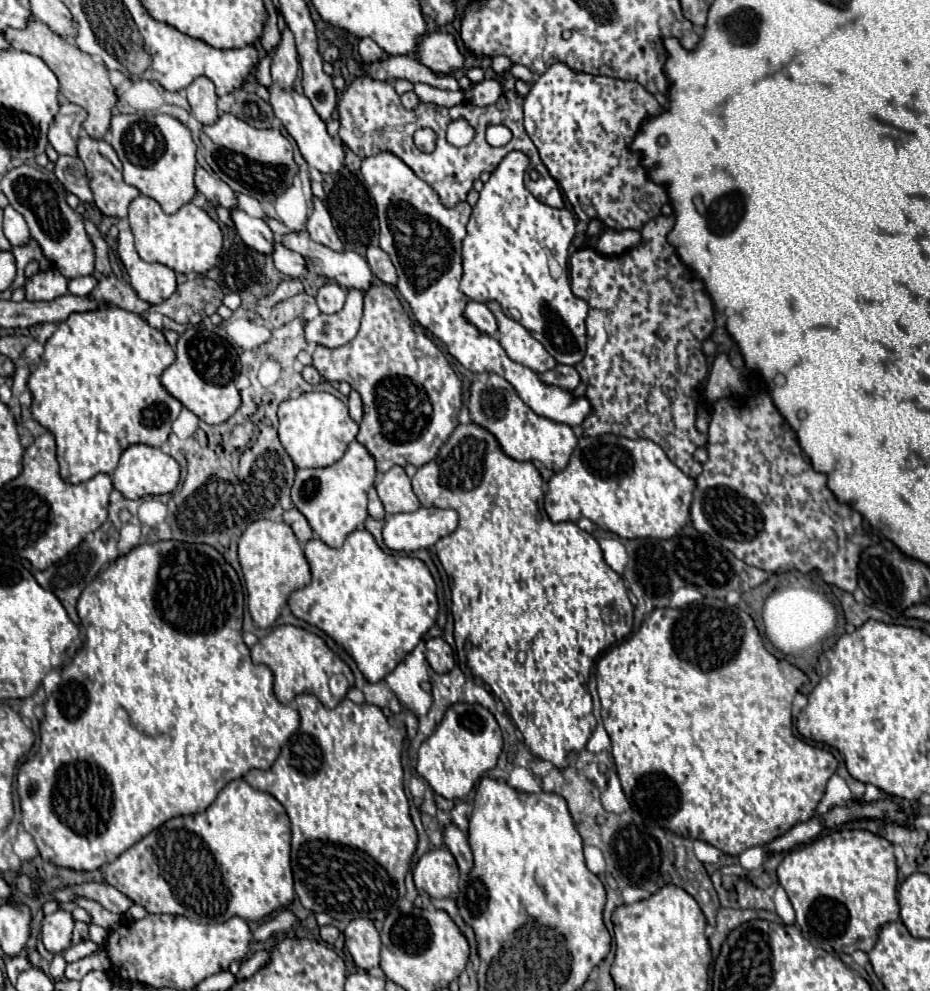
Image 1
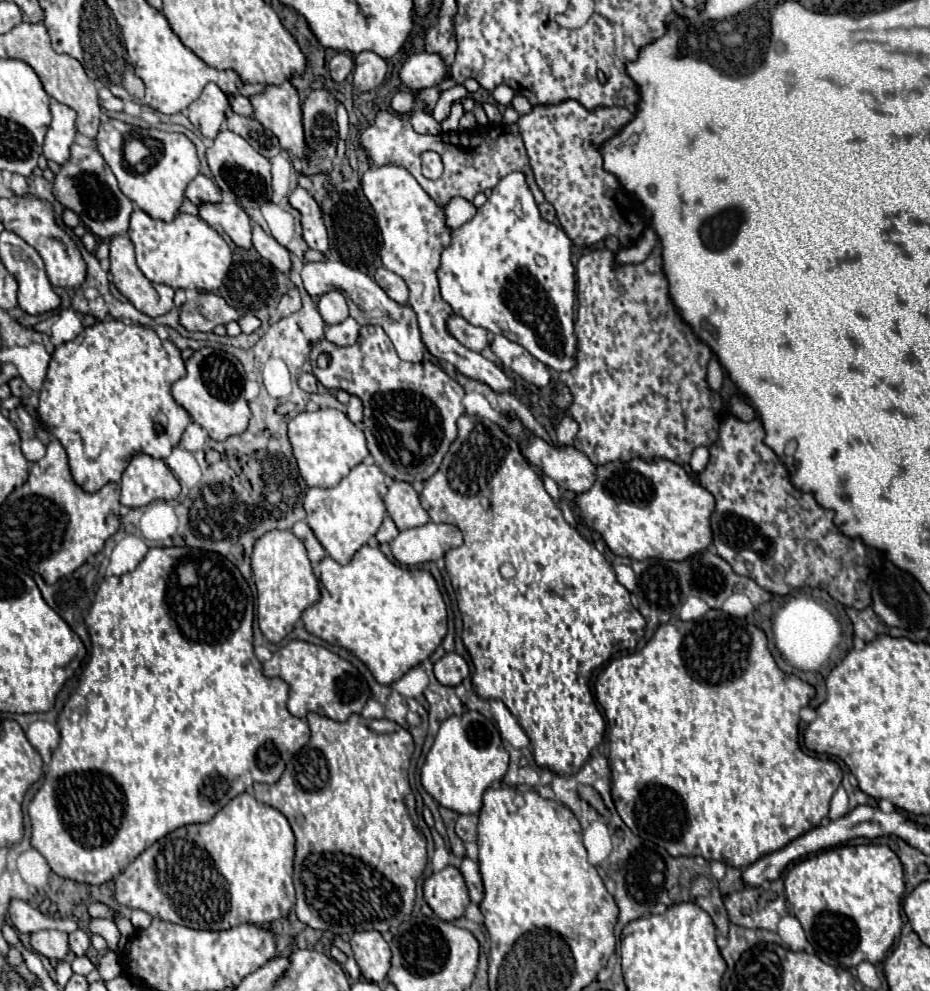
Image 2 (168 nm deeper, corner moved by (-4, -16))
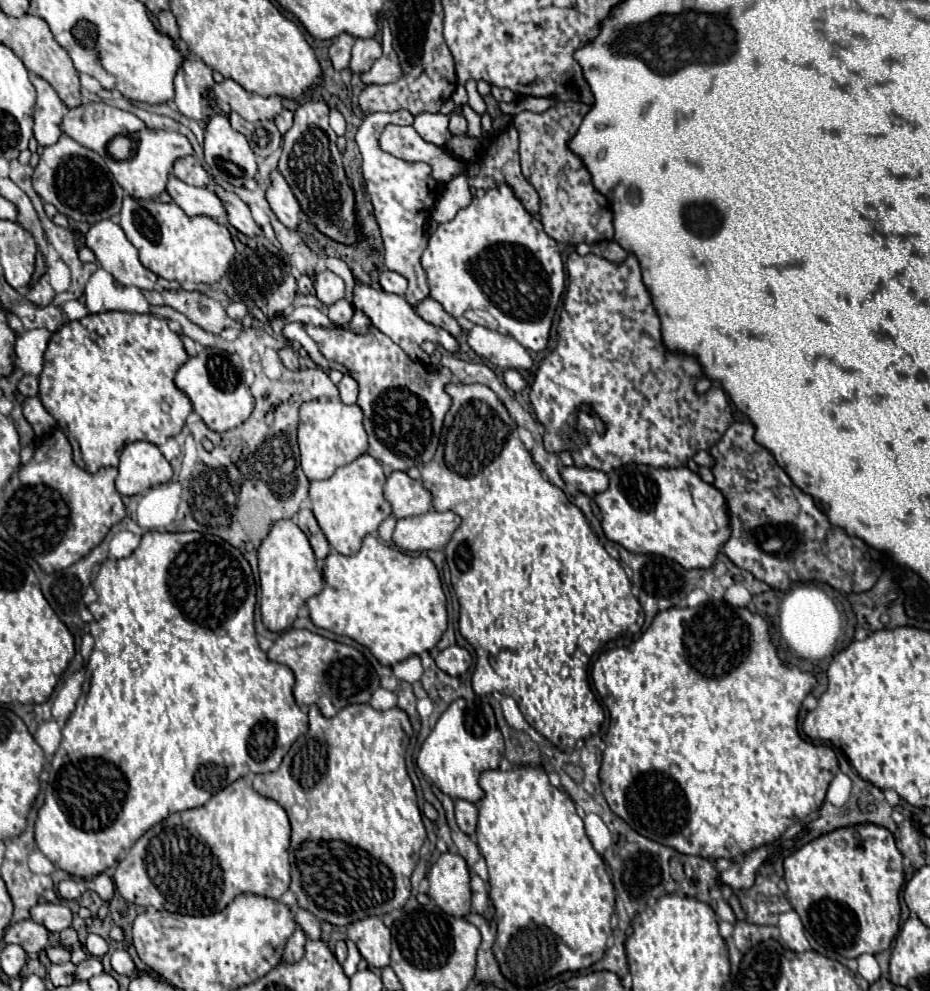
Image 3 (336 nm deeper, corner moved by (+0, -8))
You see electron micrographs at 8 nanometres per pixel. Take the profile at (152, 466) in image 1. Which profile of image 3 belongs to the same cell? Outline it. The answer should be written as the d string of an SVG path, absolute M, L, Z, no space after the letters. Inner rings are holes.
M151 442L127 444L121 452L115 488L121 496L135 496L155 484L165 484L173 476L171 464Z

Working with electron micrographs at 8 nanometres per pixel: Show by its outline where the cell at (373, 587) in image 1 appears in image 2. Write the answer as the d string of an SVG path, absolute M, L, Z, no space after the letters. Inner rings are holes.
M363 546L349 564L341 566L333 558L323 558L315 566L321 597L303 612L305 630L329 644L351 650L373 672L379 684L393 684L415 664L427 660L447 634L447 608L435 578L427 570L409 570L393 564L379 548Z

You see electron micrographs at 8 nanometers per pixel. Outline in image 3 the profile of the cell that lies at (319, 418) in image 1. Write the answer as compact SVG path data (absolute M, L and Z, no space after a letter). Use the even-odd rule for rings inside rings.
M313 400L299 408L299 432L297 432L301 468L309 480L327 480L337 468L353 462L367 452L367 434L363 428L363 412L357 404L347 406L343 402Z

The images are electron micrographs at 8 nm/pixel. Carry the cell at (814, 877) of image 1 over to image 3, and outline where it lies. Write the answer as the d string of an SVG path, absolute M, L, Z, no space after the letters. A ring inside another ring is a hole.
M861 824L853 828L839 828L831 834L823 834L813 842L801 846L785 858L785 882L787 900L799 914L805 930L823 948L843 956L859 958L861 954L879 954L887 950L899 932L899 890L903 884L901 852L895 846L895 838L887 828L873 824Z

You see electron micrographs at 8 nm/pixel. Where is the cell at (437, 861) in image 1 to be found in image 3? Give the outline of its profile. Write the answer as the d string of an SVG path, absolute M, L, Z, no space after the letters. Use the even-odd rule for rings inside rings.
M445 852L431 866L427 896L435 904L451 914L465 916L471 912L471 888L469 888L469 868L459 854Z

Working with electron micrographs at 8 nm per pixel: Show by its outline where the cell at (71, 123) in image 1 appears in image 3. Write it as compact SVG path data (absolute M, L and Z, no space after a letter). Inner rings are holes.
M31 74L31 82L37 90L37 104L35 104L35 140L39 146L47 148L53 146L59 136L63 134L61 130L61 120L67 114L67 106L61 102L57 92L49 82L45 82L41 76Z

